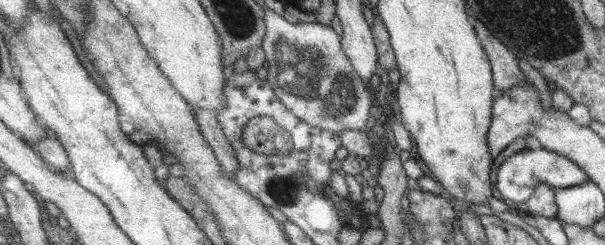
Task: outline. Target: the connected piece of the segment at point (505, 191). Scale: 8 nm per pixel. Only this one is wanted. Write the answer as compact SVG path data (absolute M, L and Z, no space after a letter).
M524 148L513 153L498 167L496 189L502 199L510 204L526 201L533 189L539 184L550 186L551 188L577 186L585 182L586 174L568 158L562 155L556 155L553 151L540 148L530 150Z

